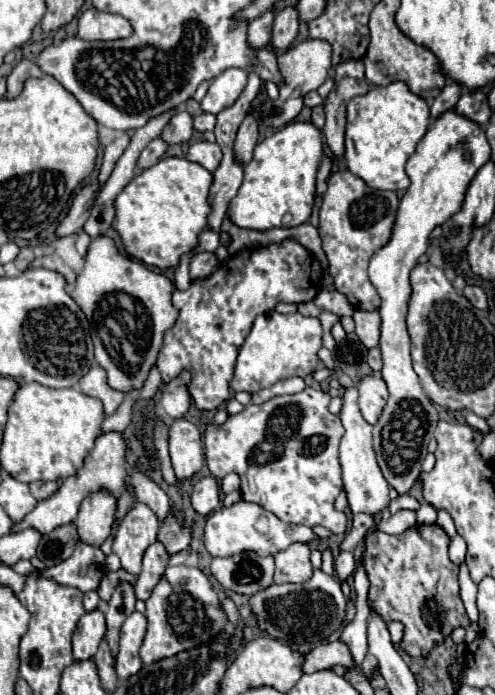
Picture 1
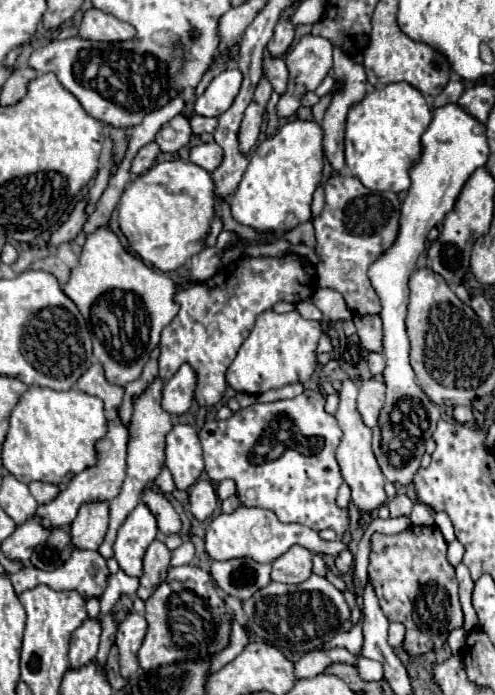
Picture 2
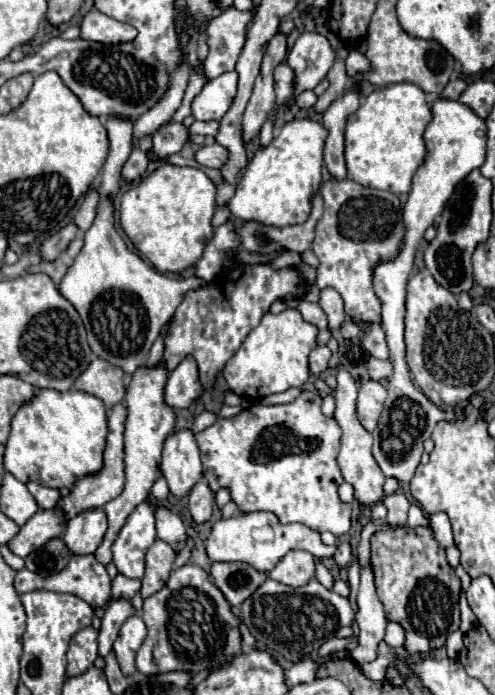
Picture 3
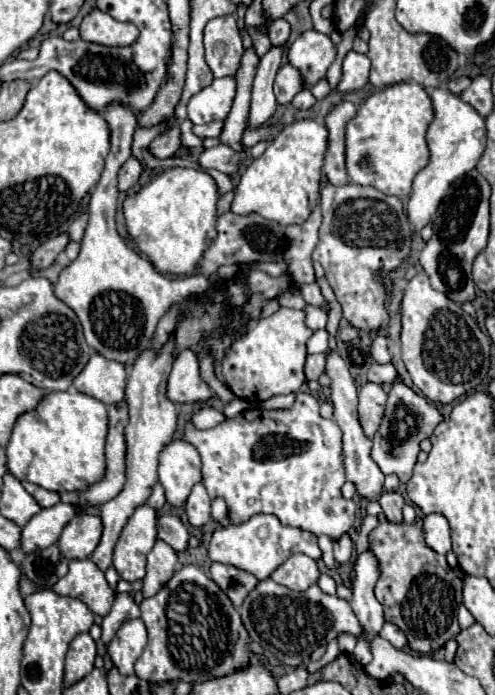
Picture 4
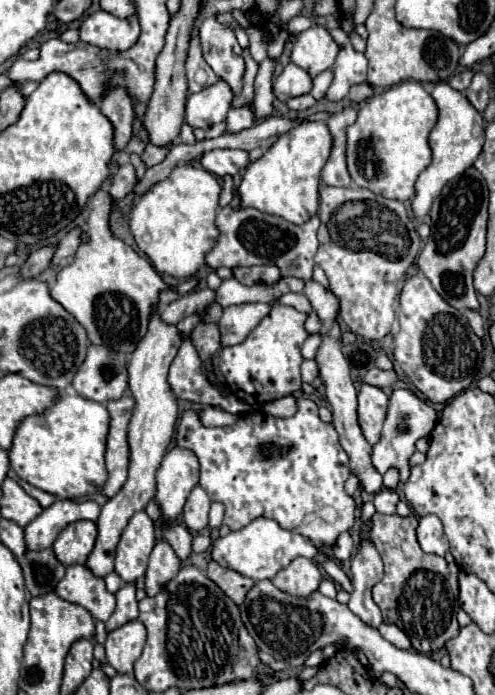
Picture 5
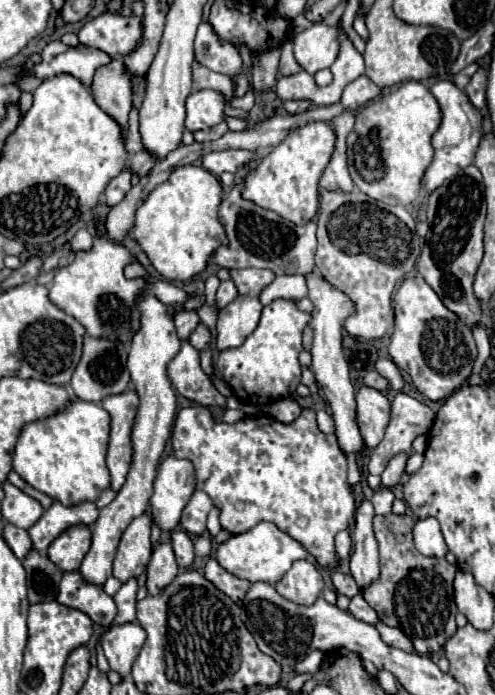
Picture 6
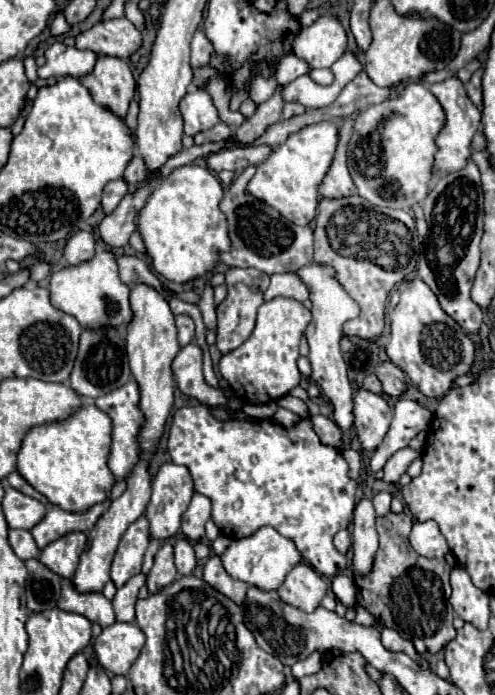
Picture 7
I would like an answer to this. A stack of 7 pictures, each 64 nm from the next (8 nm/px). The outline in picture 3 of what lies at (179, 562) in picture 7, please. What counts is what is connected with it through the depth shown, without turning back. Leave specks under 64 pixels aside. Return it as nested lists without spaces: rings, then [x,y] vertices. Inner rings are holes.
[[[164,506],[156,508],[156,530],[158,530],[158,538],[168,542],[170,546],[178,546],[188,538],[182,518]]]

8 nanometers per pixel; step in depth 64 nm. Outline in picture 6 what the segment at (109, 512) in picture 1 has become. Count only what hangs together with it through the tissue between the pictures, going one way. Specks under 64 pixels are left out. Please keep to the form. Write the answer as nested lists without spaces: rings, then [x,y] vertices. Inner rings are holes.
[[[72,526],[50,544],[46,554],[62,572],[74,572],[80,568],[80,562],[90,548],[90,540],[92,534],[88,526]]]

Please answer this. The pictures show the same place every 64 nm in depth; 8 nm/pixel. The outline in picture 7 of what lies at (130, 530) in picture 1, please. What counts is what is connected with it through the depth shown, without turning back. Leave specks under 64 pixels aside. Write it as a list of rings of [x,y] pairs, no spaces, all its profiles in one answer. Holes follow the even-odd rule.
[[[140,516],[124,532],[114,562],[112,562],[112,582],[116,588],[122,588],[128,578],[140,574],[144,552],[148,548],[148,520]]]

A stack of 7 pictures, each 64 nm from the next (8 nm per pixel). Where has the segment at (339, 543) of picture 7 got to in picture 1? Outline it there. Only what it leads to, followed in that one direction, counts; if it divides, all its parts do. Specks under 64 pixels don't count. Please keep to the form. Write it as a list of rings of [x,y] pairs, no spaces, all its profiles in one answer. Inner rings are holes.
[[[340,552],[338,558],[334,560],[334,570],[336,570],[338,580],[344,582],[356,570],[356,562],[354,562],[352,552]]]

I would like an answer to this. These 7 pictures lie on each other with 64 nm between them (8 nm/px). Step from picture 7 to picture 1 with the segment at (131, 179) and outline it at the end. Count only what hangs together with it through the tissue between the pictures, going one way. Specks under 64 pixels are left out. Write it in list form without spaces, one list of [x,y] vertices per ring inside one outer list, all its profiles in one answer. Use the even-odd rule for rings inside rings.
[[[180,110],[172,116],[172,120],[164,126],[164,132],[160,134],[160,138],[168,144],[184,144],[190,140],[194,128],[192,128],[192,116],[186,110]]]

